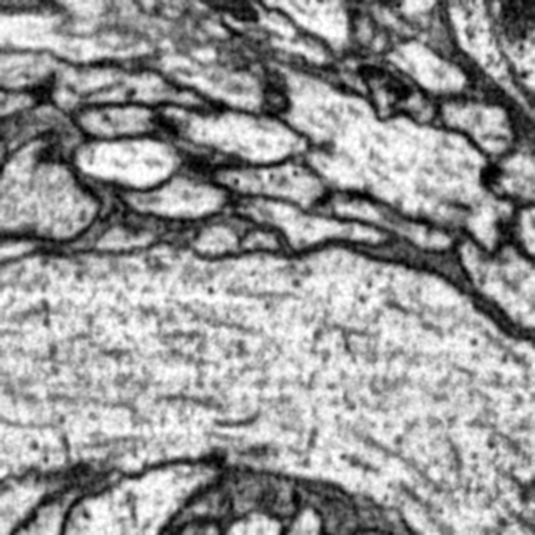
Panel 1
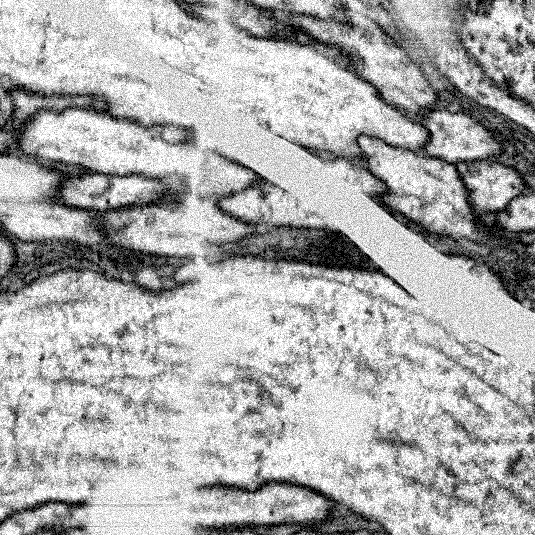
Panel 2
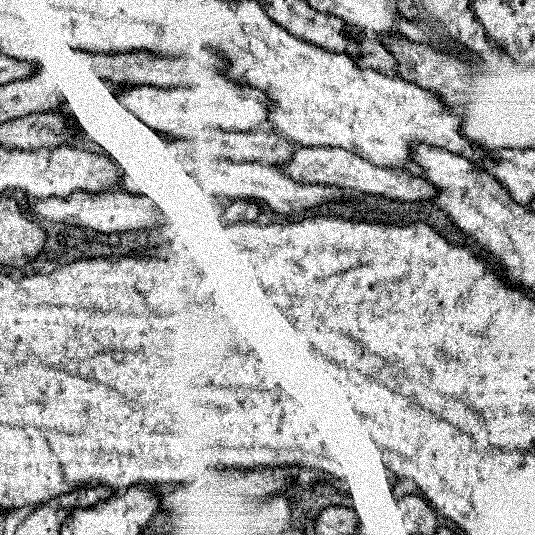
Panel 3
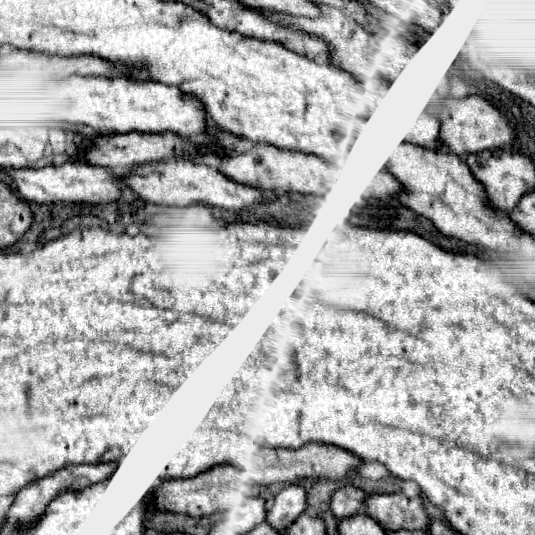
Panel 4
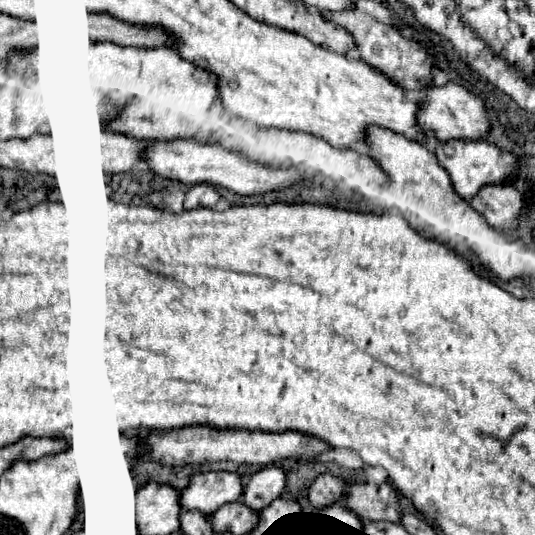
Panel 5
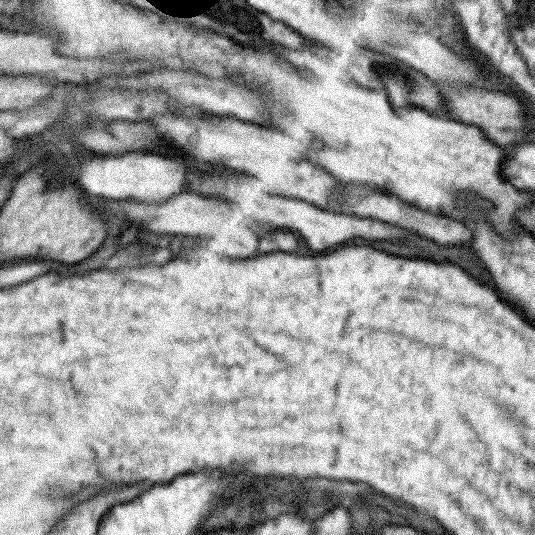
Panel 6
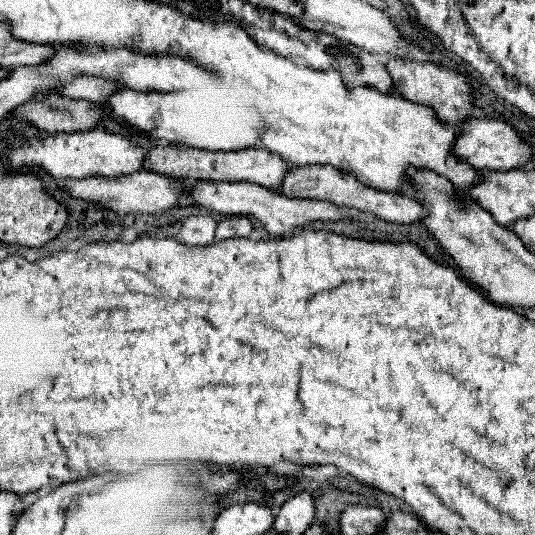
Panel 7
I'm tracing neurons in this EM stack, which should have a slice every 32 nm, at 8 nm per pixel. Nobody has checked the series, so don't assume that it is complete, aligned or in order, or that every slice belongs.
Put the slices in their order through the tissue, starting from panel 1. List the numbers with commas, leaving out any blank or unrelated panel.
1, 6, 7, 3, 5, 4, 2

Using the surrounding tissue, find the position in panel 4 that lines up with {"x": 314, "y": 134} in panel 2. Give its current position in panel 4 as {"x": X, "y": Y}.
{"x": 282, "y": 128}

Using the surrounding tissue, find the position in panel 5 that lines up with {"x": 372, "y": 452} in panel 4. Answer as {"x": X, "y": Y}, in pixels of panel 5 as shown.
{"x": 347, "y": 442}

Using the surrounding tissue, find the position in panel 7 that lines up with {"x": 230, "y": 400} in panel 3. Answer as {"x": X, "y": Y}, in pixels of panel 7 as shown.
{"x": 251, "y": 398}

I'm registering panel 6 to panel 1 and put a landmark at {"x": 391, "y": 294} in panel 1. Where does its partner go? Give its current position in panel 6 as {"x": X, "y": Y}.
{"x": 414, "y": 291}

